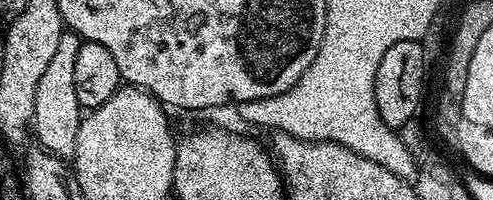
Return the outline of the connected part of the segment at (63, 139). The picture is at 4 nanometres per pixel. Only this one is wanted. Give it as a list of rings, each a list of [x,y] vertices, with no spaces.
[[[71,30],[63,31],[56,54],[44,69],[40,83],[36,85],[34,99],[34,119],[32,132],[38,135],[37,143],[47,152],[63,158],[73,157],[76,150],[76,134],[82,125],[84,110],[76,98],[76,54],[80,51],[83,39]]]

